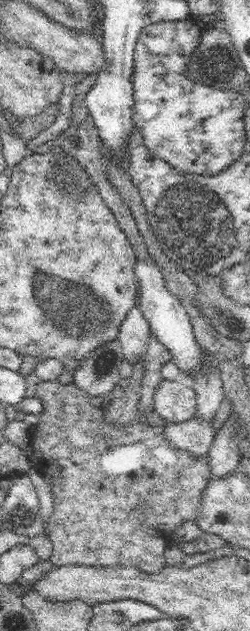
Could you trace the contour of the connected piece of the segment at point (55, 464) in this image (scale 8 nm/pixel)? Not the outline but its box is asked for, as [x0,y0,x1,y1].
[32,380,211,573]

